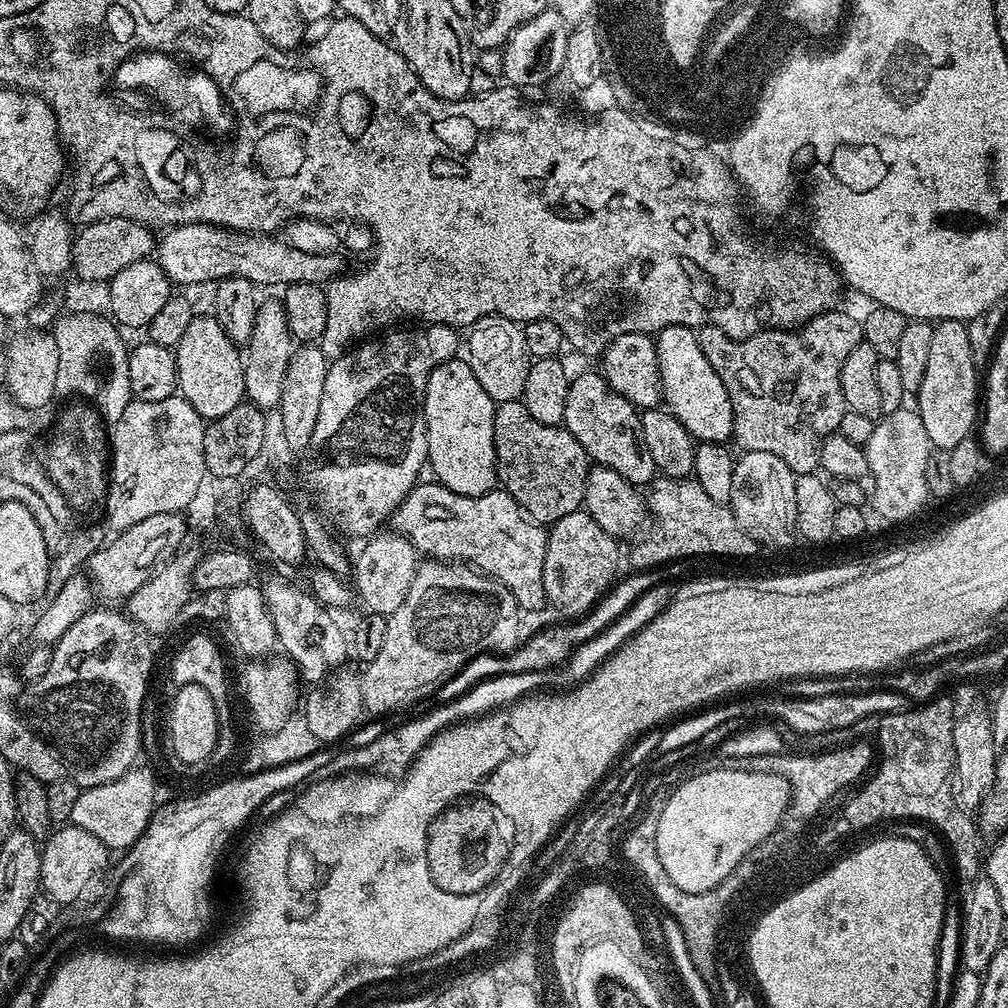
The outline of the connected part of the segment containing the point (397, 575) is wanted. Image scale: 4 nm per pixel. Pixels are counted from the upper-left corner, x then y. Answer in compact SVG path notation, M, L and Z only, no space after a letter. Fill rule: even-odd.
M395 530L387 531L373 534L361 543L364 545L361 546L360 553L354 556L350 576L351 579L356 579L354 592L358 600L365 604L365 609L390 617L394 610L398 610L398 606L402 606L402 602L406 602L406 594L410 594L410 582L414 582L418 567L418 553L407 536L402 536Z

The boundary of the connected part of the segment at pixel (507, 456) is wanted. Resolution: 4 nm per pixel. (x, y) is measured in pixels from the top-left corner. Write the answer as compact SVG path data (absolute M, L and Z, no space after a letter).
M523 399L502 401L494 414L494 450L496 451L496 478L499 487L509 492L520 507L541 526L557 524L566 514L574 514L584 507L586 478L590 461L582 442L561 425L542 425L524 405Z

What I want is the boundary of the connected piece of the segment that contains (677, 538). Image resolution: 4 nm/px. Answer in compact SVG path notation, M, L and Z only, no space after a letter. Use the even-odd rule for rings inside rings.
M695 479L653 480L646 492L646 508L650 520L661 524L662 536L652 538L641 548L633 550L633 569L644 570L652 566L655 560L676 560L679 556L752 556L758 551L756 540L742 530L731 507L714 502L714 498L709 498Z

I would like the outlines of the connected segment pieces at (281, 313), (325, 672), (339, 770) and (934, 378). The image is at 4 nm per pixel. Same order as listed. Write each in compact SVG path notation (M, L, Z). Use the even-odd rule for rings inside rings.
M279 299L259 305L254 318L254 334L250 334L244 356L244 395L257 408L279 409L282 398L282 382L290 366L294 351L292 331L286 318L286 310ZM248 351L248 352L247 352Z
M272 576L262 584L262 591L268 613L274 622L279 651L294 661L301 681L315 686L337 671L347 661L344 659L349 659L350 644L346 632L340 629L339 622L332 617L335 615L319 604L307 587L299 588L284 576Z
M663 582L652 584L650 590L646 590L646 594L642 594L642 598L638 598L638 602L634 602L634 606L630 606L630 610L626 610L626 614L622 614L622 618L610 622L610 626L606 626L606 630L602 630L602 634L584 640L582 646L575 648L572 655L567 657L559 666L552 666L539 672L498 674L480 680L477 684L469 686L461 696L437 703L438 706L433 712L424 712L421 716L414 717L409 724L402 725L401 728L392 729L387 734L369 739L372 752L360 752L356 747L353 747L348 752L338 753L336 757L333 755L326 762L323 771L332 778L339 777L341 774L348 774L344 772L356 772L361 769L364 760L368 760L368 756L376 756L376 748L380 748L380 752L384 752L384 756L388 756L388 744L396 744L396 740L408 740L408 752L418 754L420 753L420 740L424 740L424 736L435 736L437 732L449 728L452 724L459 724L461 720L485 716L487 712L495 712L498 708L513 704L515 700L521 700L523 696L531 696L541 690L571 690L577 684L581 684L583 680L593 676L597 666L605 664L627 640L633 640L647 624L654 622L654 618L658 618L658 614L662 614L662 610L666 610L672 605L673 599L674 588L672 584L671 586L663 584Z
M942 320L935 325L934 338L930 342L930 362L926 366L926 375L922 377L922 386L914 396L915 411L920 413L922 426L926 426L926 434L936 450L958 446L958 442L973 435L972 427L978 424L982 380L978 375L978 365L970 354L967 328L963 320Z

